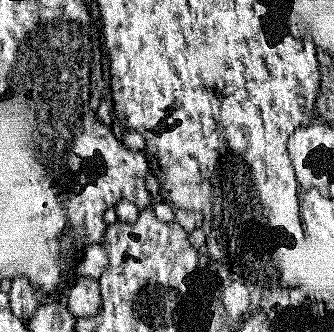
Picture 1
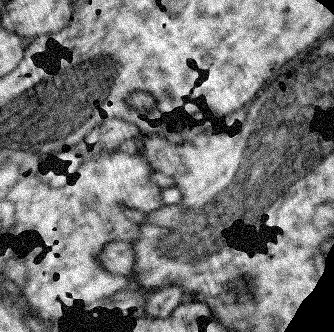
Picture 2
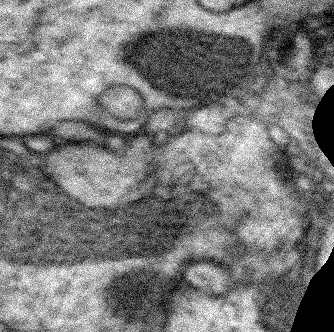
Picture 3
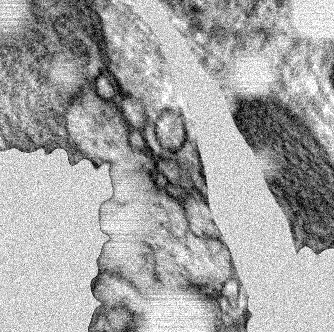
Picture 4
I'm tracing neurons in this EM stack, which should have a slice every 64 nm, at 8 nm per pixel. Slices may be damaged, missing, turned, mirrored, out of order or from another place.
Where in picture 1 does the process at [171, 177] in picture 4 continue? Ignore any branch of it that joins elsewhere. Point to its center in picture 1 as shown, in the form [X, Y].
[189, 221]

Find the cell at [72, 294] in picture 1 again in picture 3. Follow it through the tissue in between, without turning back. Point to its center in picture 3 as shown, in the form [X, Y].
[235, 200]

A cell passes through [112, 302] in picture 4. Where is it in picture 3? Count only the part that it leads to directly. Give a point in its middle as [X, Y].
[250, 160]

